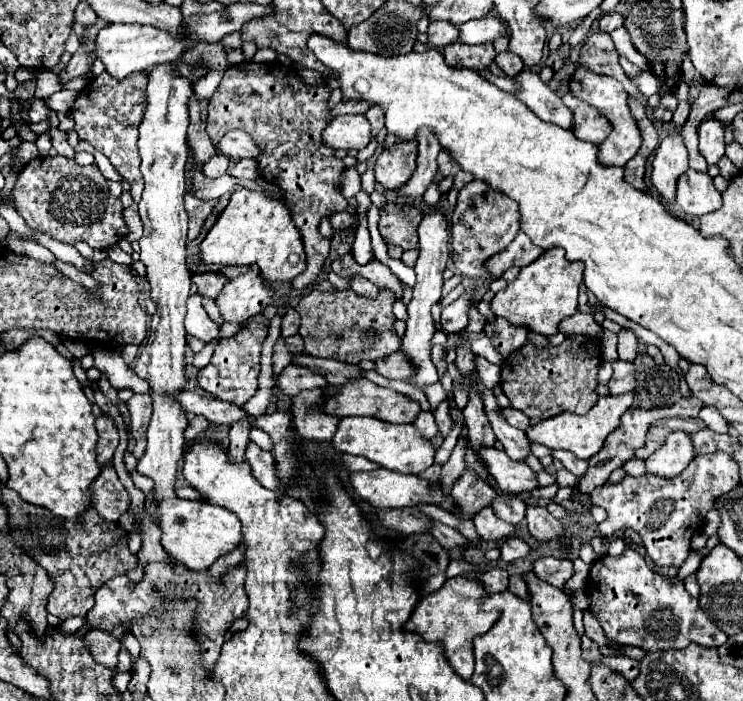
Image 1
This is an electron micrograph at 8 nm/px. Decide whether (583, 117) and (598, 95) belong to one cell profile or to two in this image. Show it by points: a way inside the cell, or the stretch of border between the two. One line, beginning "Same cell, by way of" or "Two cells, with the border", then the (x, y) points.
Two cells, with the border (569, 91), (576, 98), (587, 102), (590, 106), (595, 106), (611, 122), (613, 130), (606, 140), (598, 146)

